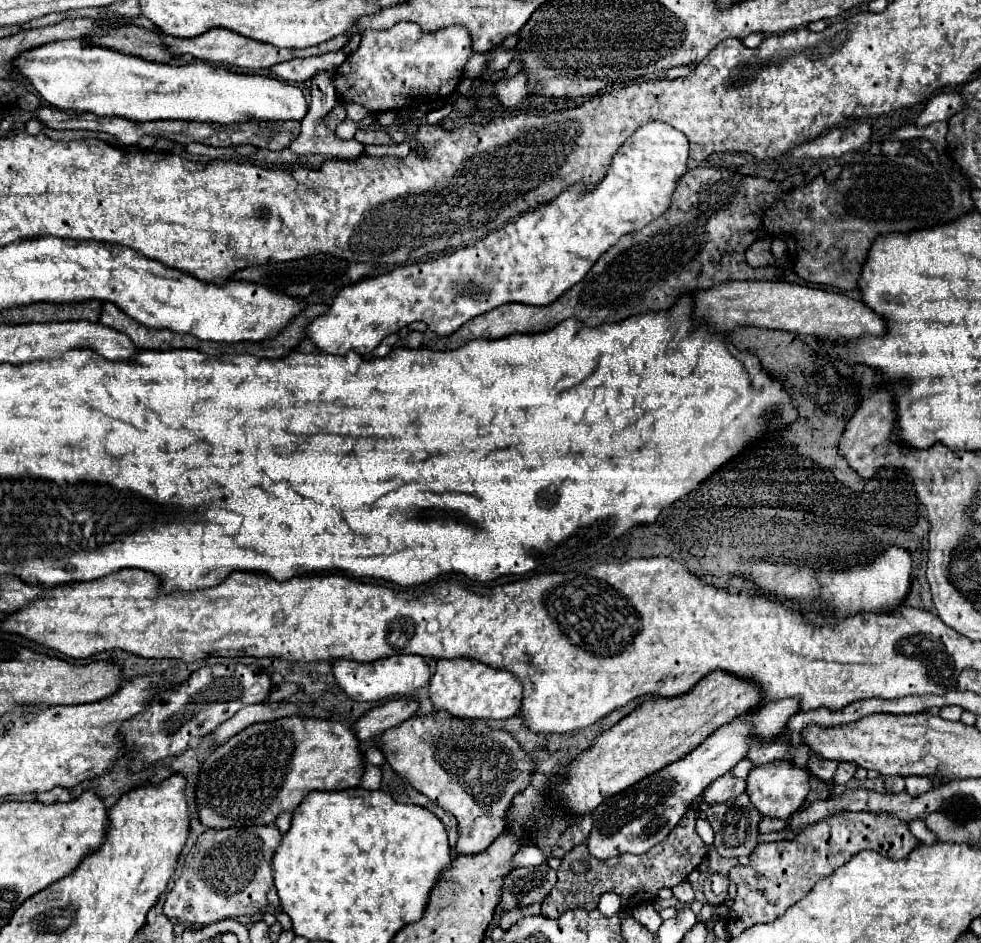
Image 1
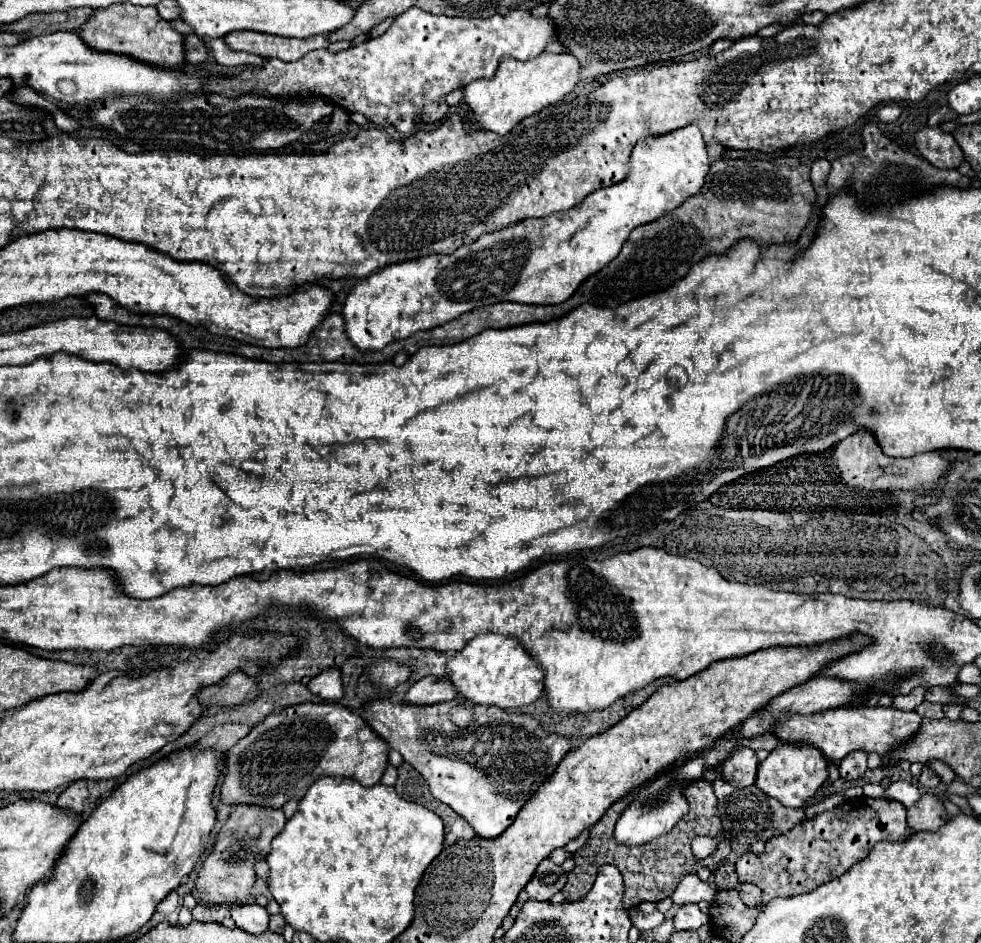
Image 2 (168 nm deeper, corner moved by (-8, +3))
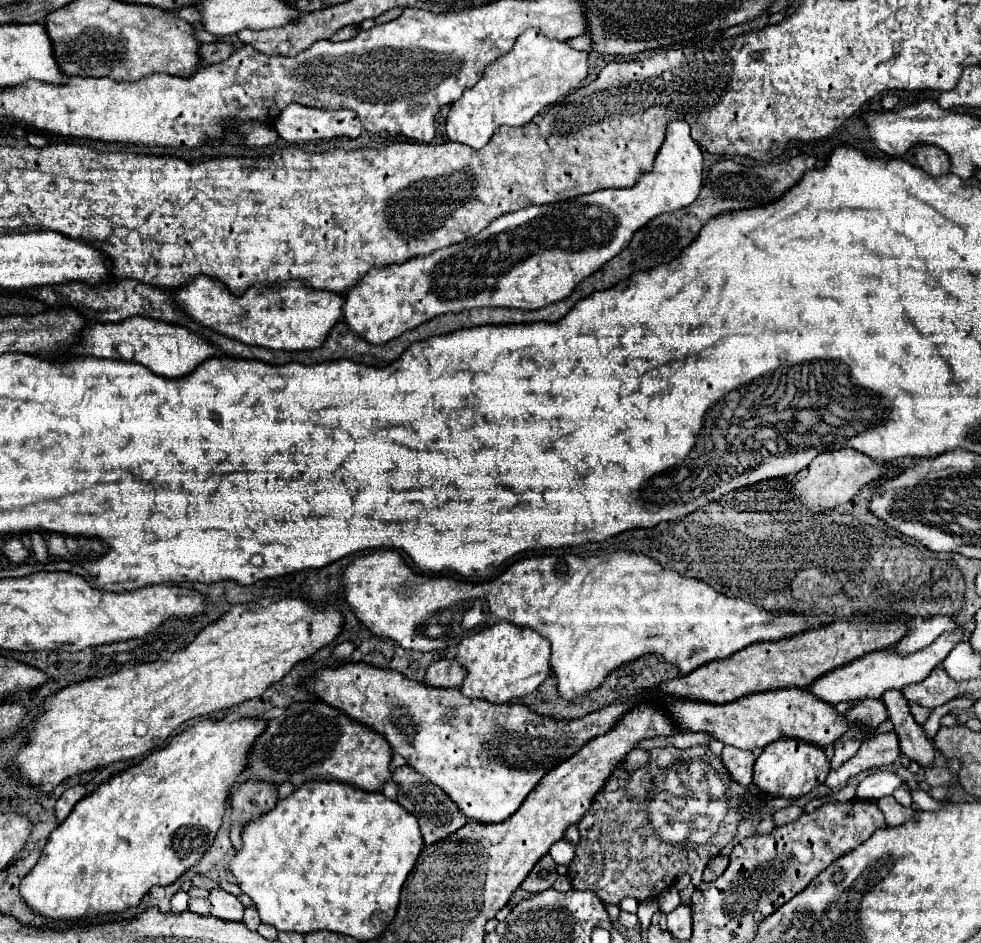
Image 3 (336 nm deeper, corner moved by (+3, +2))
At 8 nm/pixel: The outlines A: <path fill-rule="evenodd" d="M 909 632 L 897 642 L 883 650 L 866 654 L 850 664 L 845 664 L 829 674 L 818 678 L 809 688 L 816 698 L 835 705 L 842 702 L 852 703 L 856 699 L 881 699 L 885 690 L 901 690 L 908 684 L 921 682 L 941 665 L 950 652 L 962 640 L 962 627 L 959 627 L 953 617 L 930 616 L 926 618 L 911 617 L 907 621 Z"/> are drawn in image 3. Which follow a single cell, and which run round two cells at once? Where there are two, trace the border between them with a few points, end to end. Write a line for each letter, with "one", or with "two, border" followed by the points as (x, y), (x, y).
A: two, border (958, 626), (948, 631), (943, 631), (930, 644), (913, 652), (903, 654), (893, 648)

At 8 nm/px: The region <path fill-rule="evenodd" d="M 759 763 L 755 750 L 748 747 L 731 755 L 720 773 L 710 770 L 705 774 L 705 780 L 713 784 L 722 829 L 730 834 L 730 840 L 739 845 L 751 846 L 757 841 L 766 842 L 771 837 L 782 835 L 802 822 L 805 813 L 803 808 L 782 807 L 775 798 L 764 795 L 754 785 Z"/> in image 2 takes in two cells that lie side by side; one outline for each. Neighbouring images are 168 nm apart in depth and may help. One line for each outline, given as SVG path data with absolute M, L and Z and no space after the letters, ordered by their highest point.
M748 747L731 755L719 774L732 787L751 787L755 784L759 763L755 750Z
M714 770L706 771L705 780L713 784L722 829L730 834L730 840L739 845L751 846L757 841L769 841L771 837L782 835L802 822L805 813L803 808L782 807L775 798L764 795L755 785L746 788L732 787Z

